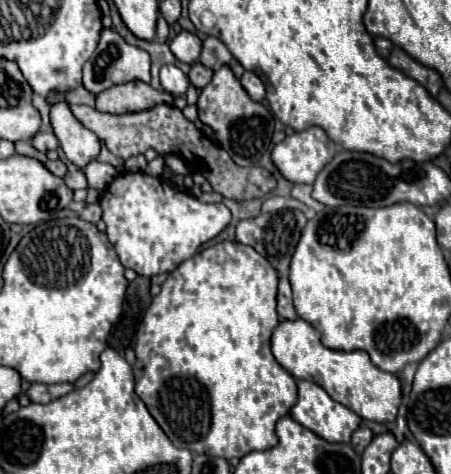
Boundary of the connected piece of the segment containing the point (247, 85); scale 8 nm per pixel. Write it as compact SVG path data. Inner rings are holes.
M246 70L246 72L242 74L240 82L242 82L244 90L250 94L250 98L254 98L256 102L262 102L262 100L264 100L264 96L266 96L264 84L262 84L262 80L260 80L254 72L248 72L248 70Z

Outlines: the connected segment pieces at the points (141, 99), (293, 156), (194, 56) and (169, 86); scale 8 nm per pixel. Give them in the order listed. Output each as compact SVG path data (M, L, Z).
M126 82L116 84L108 90L96 94L96 110L110 112L110 114L126 114L134 110L146 110L158 102L172 104L172 96L166 92L154 90L146 82Z
M320 126L286 136L272 150L272 160L280 174L294 184L314 184L314 178L334 158L336 144Z
M180 32L178 36L174 36L174 40L170 42L170 50L172 54L184 62L184 64L194 64L200 58L202 52L202 42L196 34L190 32Z
M172 64L162 66L160 70L160 82L164 86L166 92L170 92L172 96L182 96L188 88L188 80L184 76L184 72Z

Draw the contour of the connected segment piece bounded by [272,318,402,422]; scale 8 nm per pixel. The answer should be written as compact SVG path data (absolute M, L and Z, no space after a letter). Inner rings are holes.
M304 320L280 322L272 334L272 354L278 364L288 370L296 380L312 380L322 386L328 396L350 410L362 420L394 422L402 404L402 382L396 374L384 372L374 366L364 350L330 350L320 342L320 334Z

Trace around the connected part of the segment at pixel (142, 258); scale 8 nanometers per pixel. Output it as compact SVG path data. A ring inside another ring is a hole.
M142 172L118 174L104 190L100 206L104 210L102 220L106 222L106 236L120 264L146 278L172 272L182 260L194 256L202 244L218 236L232 218L222 202L202 202L190 196L190 192L180 192L166 180Z

